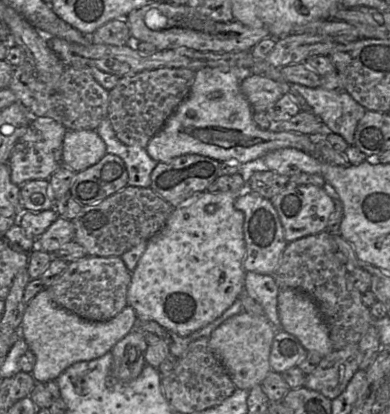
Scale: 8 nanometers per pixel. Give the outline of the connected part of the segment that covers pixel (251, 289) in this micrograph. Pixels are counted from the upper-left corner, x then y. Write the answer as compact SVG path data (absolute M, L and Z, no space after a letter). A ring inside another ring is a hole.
M246 271L244 291L260 304L276 332L282 331L278 313L279 287L273 276Z

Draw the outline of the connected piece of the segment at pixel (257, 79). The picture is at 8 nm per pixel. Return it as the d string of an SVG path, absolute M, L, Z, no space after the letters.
M250 75L241 81L241 91L253 112L266 112L282 96L289 93L289 90L290 83L262 75Z

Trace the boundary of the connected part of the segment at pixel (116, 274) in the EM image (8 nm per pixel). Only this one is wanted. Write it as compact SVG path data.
M86 256L68 264L64 273L51 286L47 287L52 301L89 321L107 321L121 312L127 303L127 293L131 281L131 272L119 256Z

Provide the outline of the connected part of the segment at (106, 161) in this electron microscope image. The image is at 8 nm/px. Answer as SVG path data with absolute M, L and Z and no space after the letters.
M106 154L95 165L75 174L69 193L82 206L93 206L128 184L126 165L121 158Z

